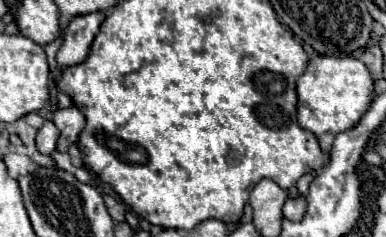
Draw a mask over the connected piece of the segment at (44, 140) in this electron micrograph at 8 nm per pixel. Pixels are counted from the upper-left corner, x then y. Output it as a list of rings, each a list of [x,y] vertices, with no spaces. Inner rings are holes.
[[[46,120],[44,126],[36,134],[38,152],[40,154],[52,154],[54,146],[56,146],[56,140],[58,140],[58,130],[56,130],[56,126],[50,120]]]

